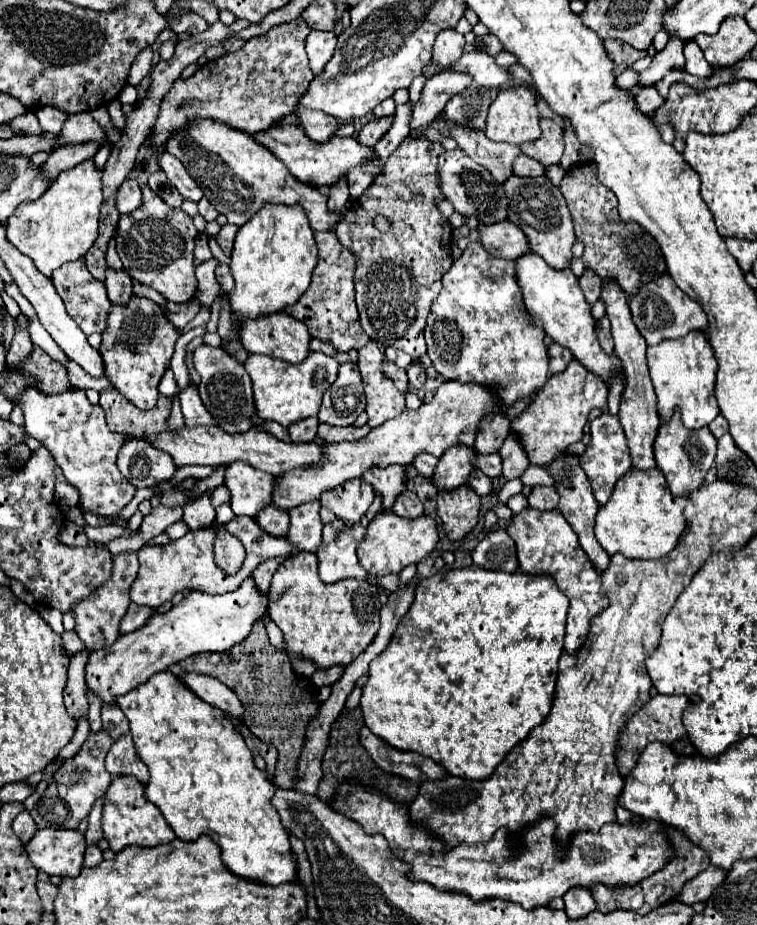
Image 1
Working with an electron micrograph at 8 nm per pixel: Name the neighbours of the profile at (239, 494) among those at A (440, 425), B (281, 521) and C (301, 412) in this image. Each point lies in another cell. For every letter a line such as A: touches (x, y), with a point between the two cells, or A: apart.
A: touches (273, 490)
B: touches (262, 508)
C: apart

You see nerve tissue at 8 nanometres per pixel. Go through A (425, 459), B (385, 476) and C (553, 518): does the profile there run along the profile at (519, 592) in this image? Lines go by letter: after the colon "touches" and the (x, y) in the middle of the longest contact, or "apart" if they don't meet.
A: apart
B: apart
C: touches (561, 591)

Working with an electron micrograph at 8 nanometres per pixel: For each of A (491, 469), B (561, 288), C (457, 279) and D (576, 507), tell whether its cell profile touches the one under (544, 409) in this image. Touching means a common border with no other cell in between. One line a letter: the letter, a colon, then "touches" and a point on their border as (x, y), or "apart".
A: apart
B: touches (591, 372)
C: touches (544, 383)
D: touches (555, 456)

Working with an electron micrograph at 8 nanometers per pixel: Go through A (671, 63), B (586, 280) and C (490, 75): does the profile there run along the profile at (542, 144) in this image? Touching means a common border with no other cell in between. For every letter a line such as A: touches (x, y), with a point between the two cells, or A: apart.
A: apart
B: apart
C: apart

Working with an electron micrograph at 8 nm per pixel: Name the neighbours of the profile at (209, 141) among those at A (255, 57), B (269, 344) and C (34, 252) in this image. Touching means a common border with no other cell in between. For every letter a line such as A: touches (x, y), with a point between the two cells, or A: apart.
A: touches (211, 119)
B: apart
C: apart

